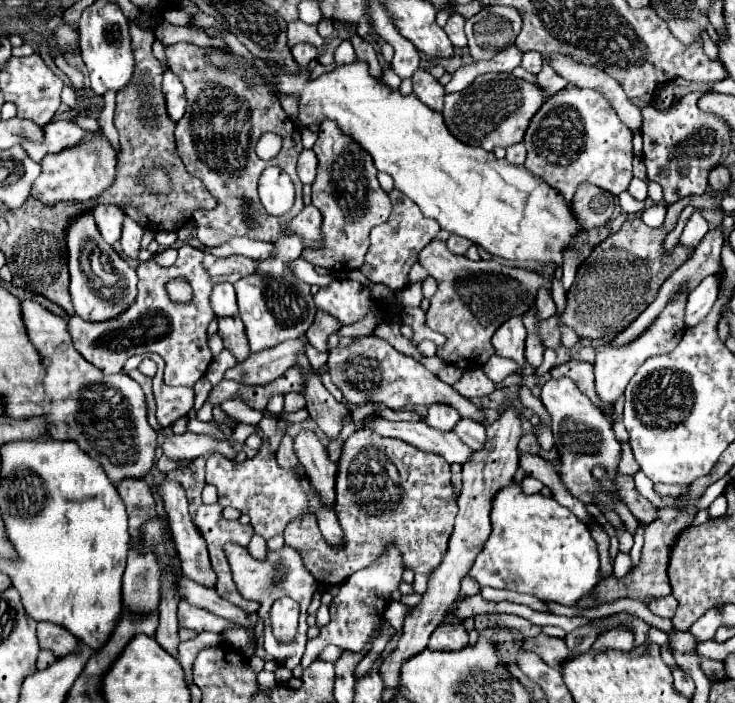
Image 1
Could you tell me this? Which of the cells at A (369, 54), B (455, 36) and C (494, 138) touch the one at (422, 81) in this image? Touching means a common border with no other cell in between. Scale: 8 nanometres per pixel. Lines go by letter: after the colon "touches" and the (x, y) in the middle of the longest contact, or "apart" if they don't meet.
A: apart
B: apart
C: touches (443, 102)

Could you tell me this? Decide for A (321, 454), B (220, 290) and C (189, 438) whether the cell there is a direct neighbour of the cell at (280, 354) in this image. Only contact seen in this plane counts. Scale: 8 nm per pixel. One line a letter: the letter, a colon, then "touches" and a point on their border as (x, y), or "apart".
A: apart
B: apart
C: apart

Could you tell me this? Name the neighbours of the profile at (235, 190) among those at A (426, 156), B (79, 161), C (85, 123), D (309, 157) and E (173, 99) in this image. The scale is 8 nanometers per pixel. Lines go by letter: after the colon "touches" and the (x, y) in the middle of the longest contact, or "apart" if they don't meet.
A: touches (240, 75)
B: apart
C: apart
D: touches (296, 168)
E: touches (184, 91)

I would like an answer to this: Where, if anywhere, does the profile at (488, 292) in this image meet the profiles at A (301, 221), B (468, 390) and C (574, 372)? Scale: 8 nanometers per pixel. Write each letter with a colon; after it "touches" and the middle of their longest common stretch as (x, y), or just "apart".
A: apart
B: touches (473, 368)
C: apart

